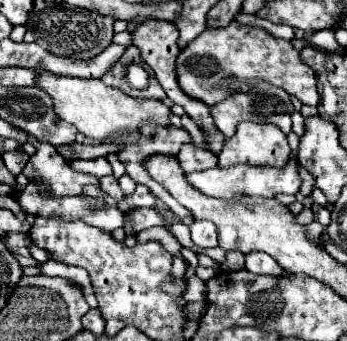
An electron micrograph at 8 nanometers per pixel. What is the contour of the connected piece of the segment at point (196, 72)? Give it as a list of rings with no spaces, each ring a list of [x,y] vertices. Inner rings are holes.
[[[237,21],[221,29],[205,29],[193,39],[177,57],[177,73],[181,89],[209,107],[235,91],[247,91],[257,81],[269,81],[285,89],[303,105],[315,107],[321,99],[317,93],[315,71],[301,61],[299,51],[291,41],[277,39],[261,27],[241,25]]]

